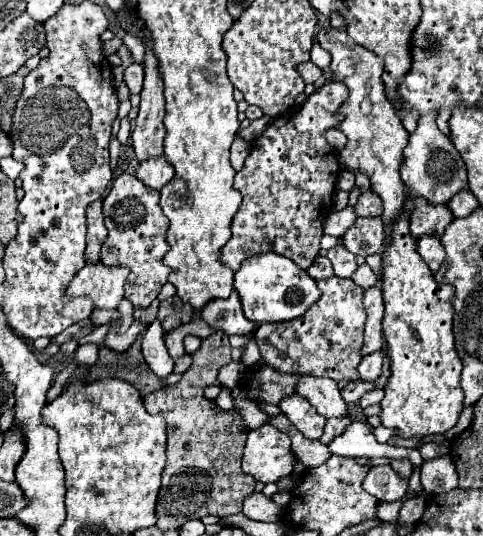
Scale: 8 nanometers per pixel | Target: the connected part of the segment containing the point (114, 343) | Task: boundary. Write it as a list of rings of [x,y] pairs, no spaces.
[[[134,321],[132,327],[130,327],[124,335],[116,333],[116,327],[112,327],[112,331],[106,335],[106,347],[116,349],[116,351],[124,351],[124,349],[128,349],[128,347],[132,345],[132,341],[138,337],[138,333],[140,333],[144,327],[146,327],[144,323]]]

